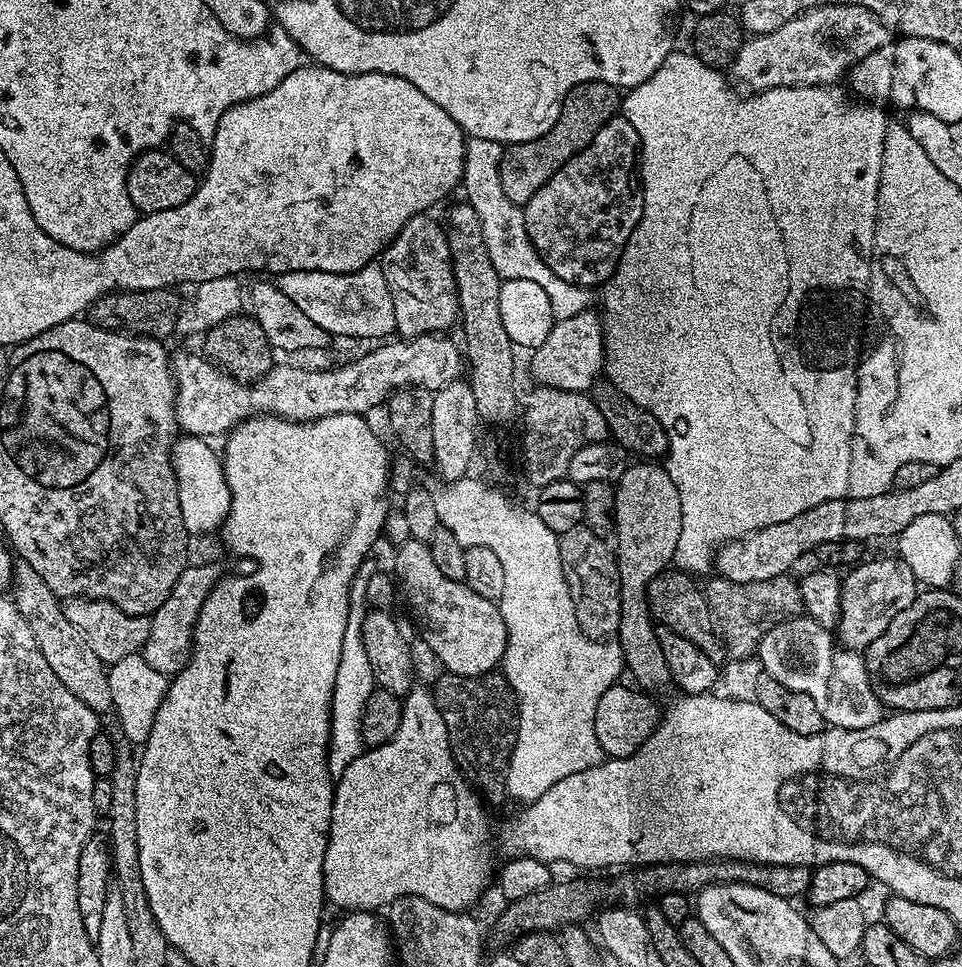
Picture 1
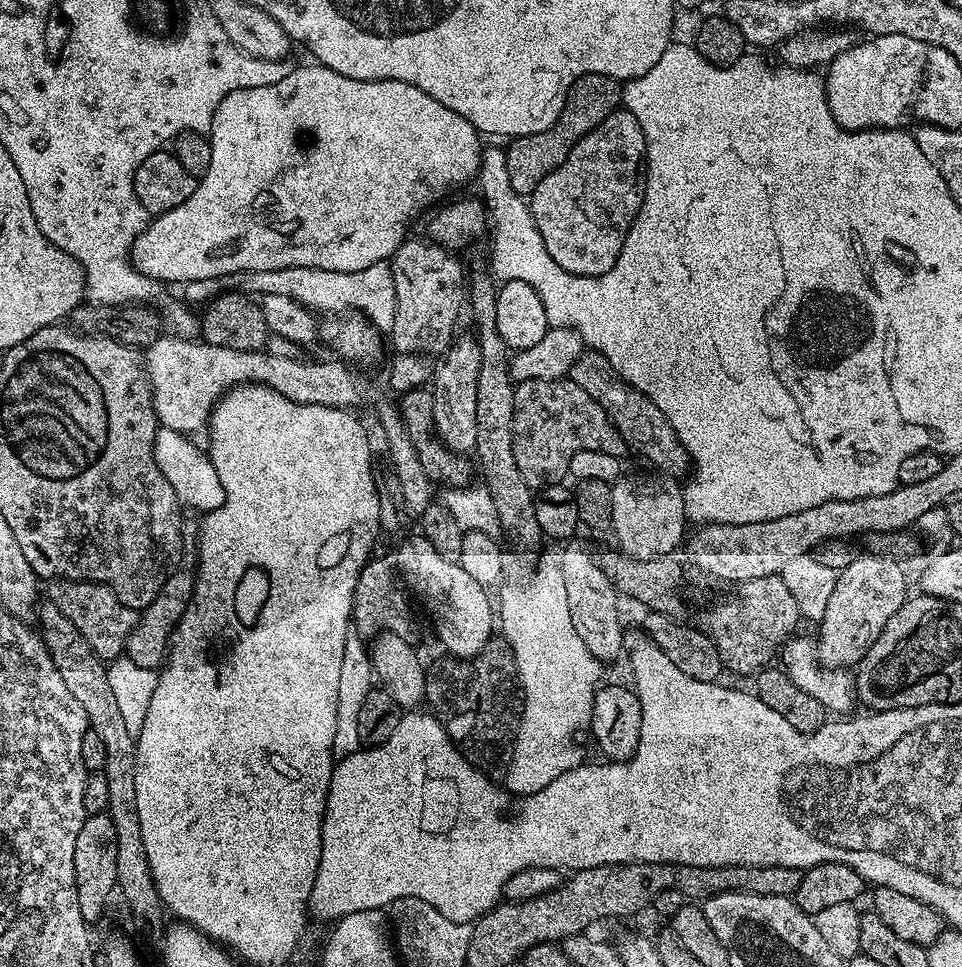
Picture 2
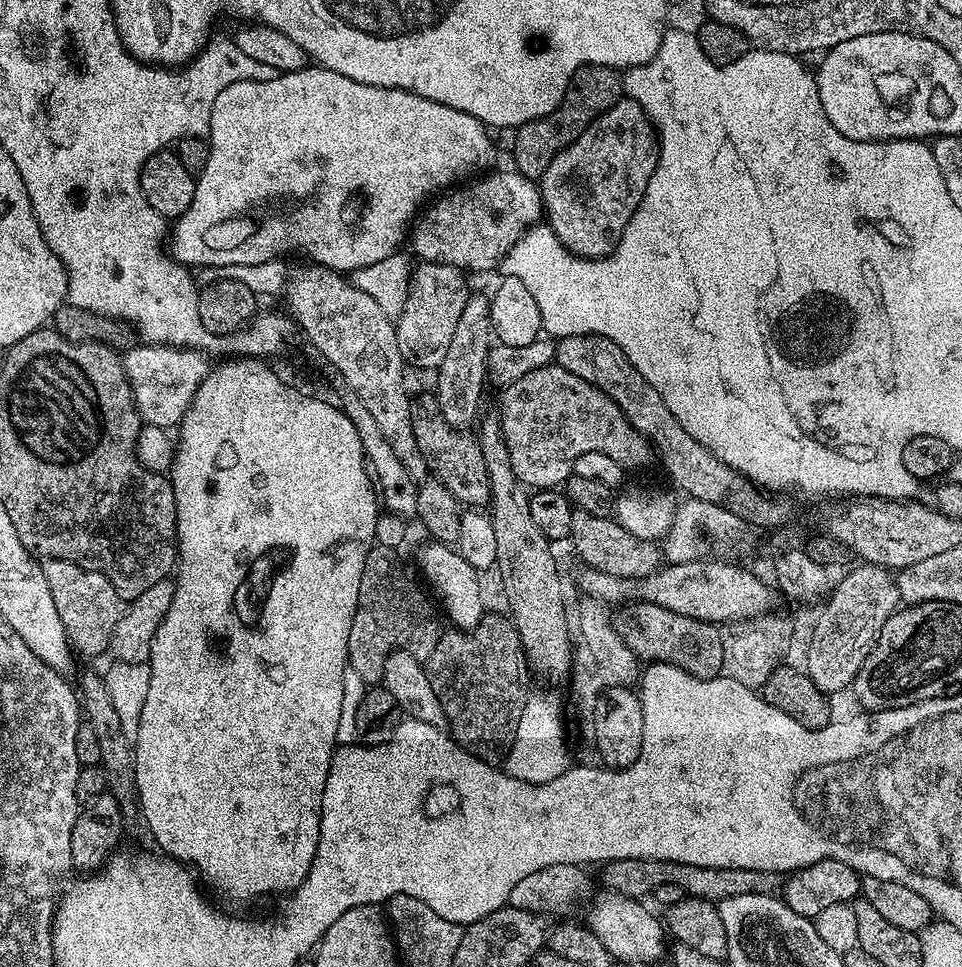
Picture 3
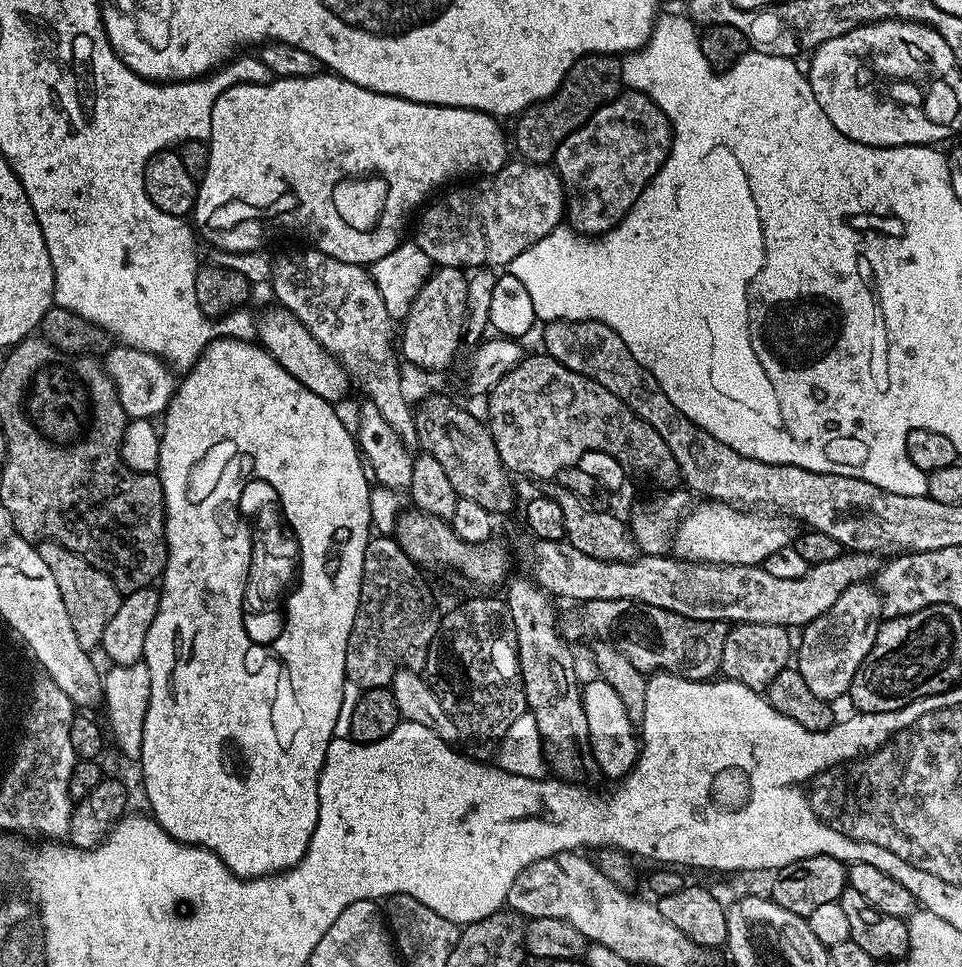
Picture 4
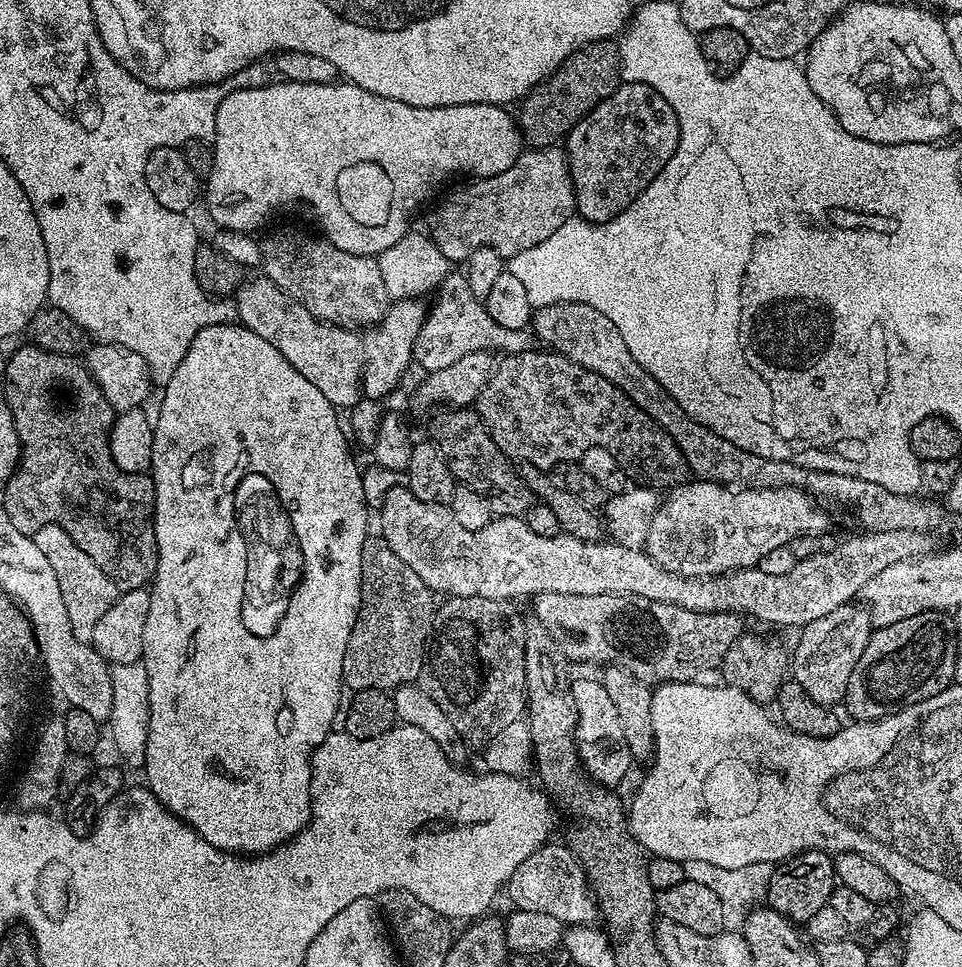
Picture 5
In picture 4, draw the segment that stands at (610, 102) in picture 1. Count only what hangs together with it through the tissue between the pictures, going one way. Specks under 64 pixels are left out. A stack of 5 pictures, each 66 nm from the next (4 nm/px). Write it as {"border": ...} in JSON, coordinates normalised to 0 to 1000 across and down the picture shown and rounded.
{"border":[[[607,58],[602,62],[571,103],[555,108],[535,121],[535,156],[537,153],[542,157],[537,158],[550,170],[570,170],[587,143],[606,130],[627,108],[644,98],[649,91],[644,68],[646,63],[638,58]]]}

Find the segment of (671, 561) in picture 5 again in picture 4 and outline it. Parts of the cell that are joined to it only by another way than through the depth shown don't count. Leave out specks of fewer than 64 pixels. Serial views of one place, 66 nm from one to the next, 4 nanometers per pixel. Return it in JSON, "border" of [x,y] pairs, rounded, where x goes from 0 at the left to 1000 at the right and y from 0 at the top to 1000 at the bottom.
{"border":[[[739,516],[728,519],[728,522],[721,525],[712,528],[707,536],[707,543],[703,545],[703,551],[699,553],[696,571],[704,579],[719,579],[722,583],[793,584],[794,579],[800,577],[800,573],[805,573],[805,569],[820,566],[830,553],[828,539],[819,532],[791,532],[786,527],[774,527],[768,523]]]}

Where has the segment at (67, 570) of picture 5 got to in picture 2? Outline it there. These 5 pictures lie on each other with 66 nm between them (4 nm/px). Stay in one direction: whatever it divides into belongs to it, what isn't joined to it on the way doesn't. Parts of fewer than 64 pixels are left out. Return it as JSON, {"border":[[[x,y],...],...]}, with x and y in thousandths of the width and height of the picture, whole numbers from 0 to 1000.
{"border":[[[58,598],[53,601],[49,619],[73,642],[94,664],[98,676],[109,685],[115,685],[129,674],[133,658],[139,651],[143,640],[142,630],[132,629],[109,604],[99,604],[96,600],[69,600]]]}

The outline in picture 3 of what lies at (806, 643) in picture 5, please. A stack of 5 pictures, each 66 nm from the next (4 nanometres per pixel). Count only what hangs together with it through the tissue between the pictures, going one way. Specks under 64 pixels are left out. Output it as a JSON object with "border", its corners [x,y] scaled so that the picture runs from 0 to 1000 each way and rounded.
{"border":[[[897,581],[889,584],[887,592],[881,592],[864,609],[860,617],[861,626],[852,633],[848,646],[844,649],[844,659],[840,662],[840,700],[859,718],[880,713],[889,703],[896,685],[904,676],[915,658],[917,647],[937,628],[936,611],[931,597],[924,588],[914,587],[911,583]]]}

